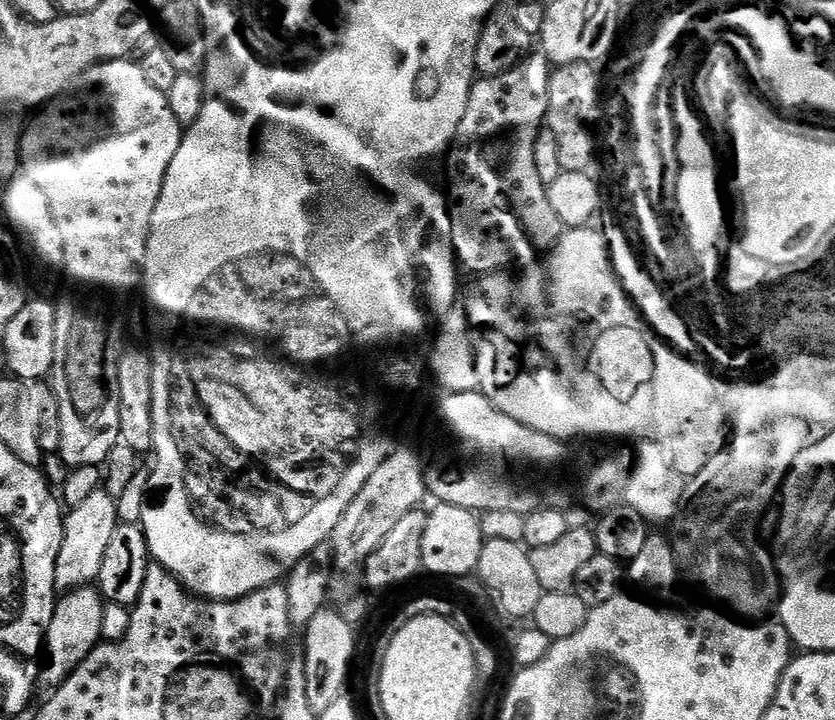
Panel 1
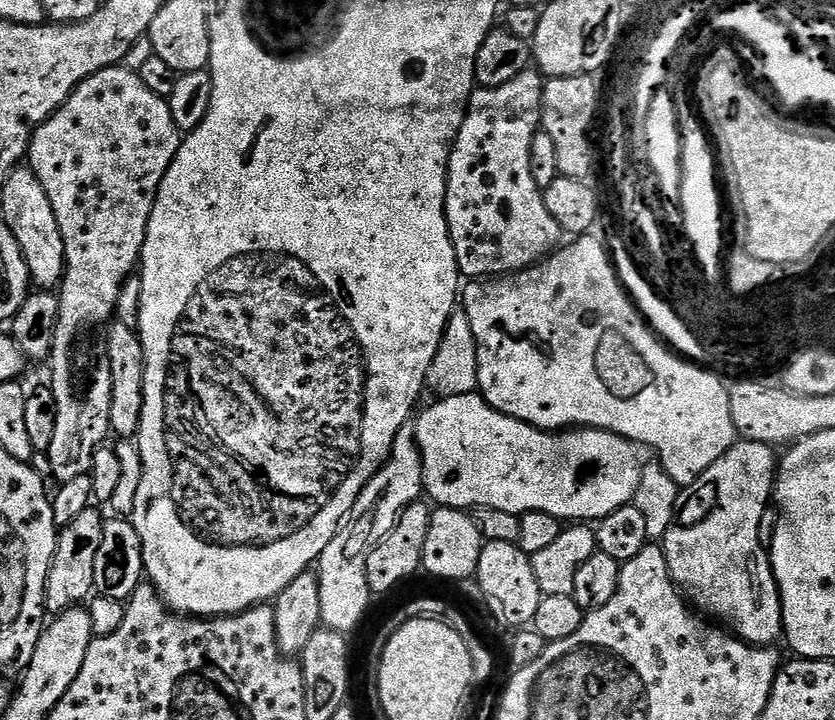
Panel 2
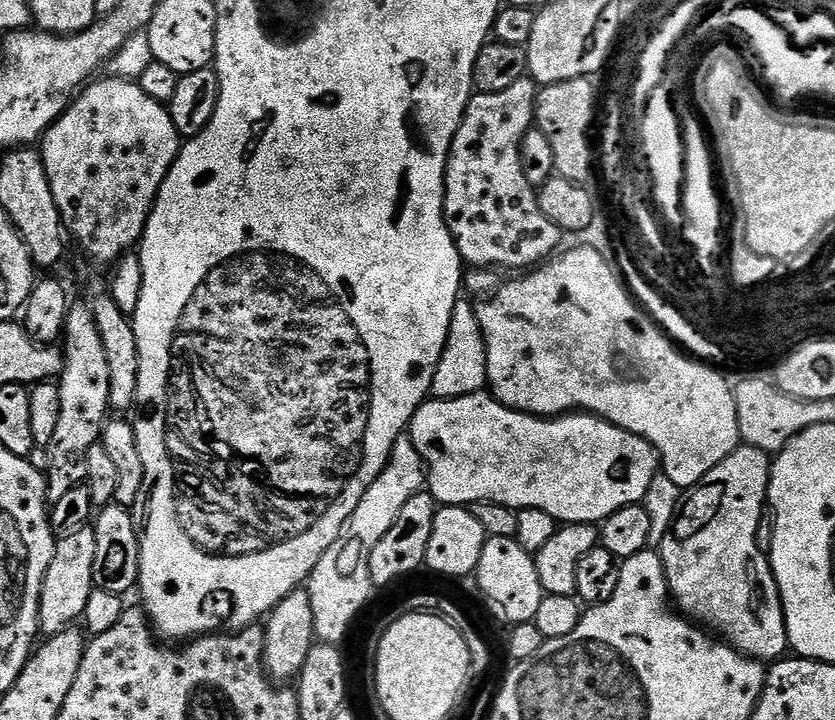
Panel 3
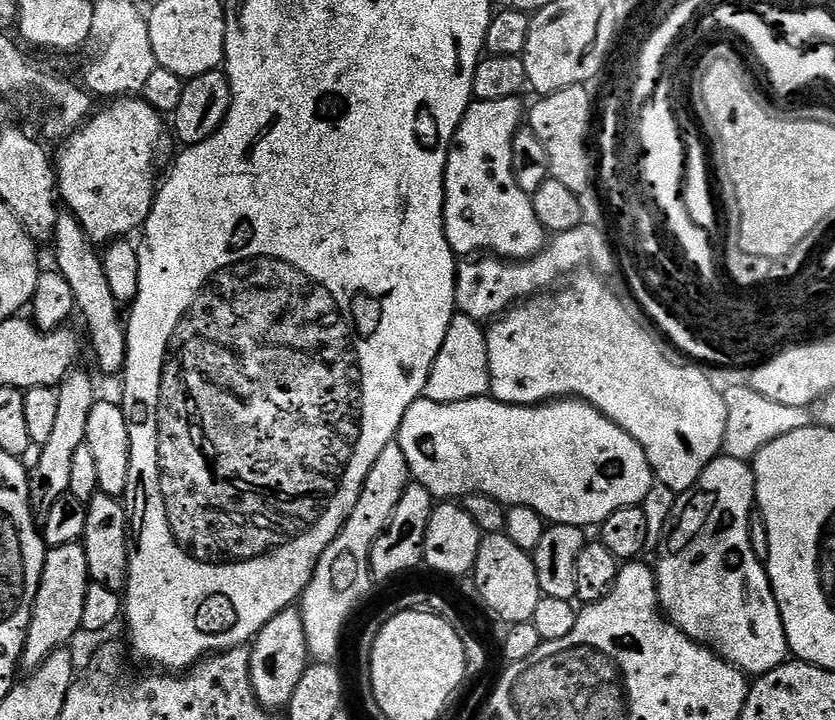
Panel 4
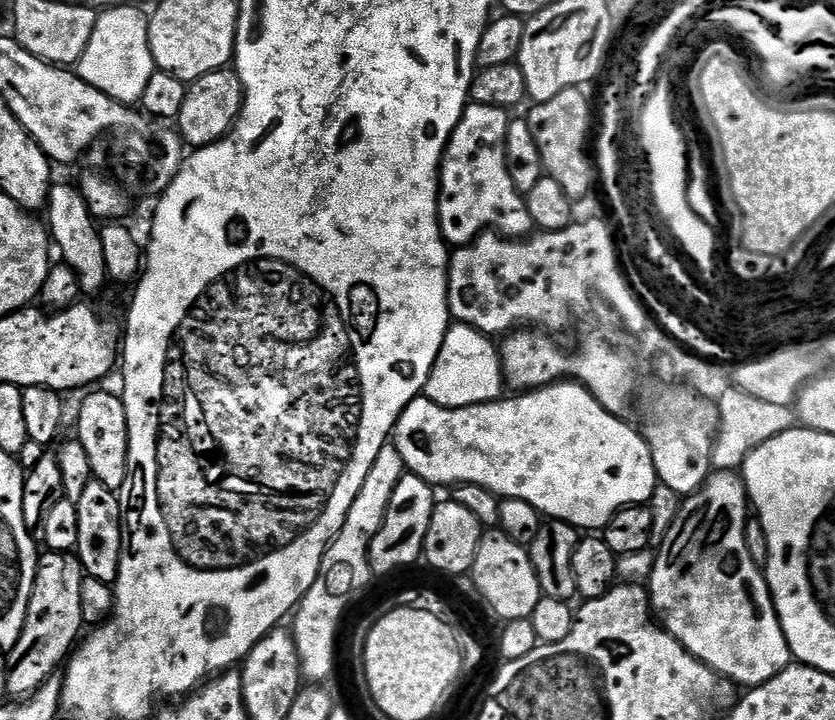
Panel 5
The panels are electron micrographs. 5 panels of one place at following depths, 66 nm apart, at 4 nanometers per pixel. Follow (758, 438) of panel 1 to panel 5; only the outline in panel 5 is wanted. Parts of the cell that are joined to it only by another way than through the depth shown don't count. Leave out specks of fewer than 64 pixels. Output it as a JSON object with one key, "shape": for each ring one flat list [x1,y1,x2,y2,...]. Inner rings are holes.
{"shape":[[713,471,700,489,681,503,678,510,678,518,674,518,670,530,664,536,664,541,658,545,658,551,655,553,652,562,652,575,646,581,648,599,660,627,665,628,690,655,701,660,707,668,714,669,721,678,731,682,733,685,744,684,743,687,745,689,756,688,760,684,770,682,770,678,774,678,774,674,778,674,783,668,793,663,794,660,790,646,786,642,786,634,780,625,772,595,768,589,765,573,762,571,761,565,756,564,754,558,750,558,750,550,746,550,744,531,746,530,746,522,749,515,750,501,748,492,744,488,743,479,737,473,735,476,732,472]]}

